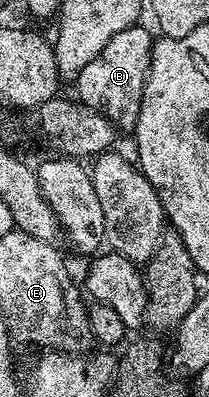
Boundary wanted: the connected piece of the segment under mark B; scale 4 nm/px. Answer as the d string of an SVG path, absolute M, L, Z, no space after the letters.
M136 23L121 31L120 34L113 36L109 43L105 44L101 53L97 55L91 63L87 63L84 69L79 73L77 87L79 87L78 100L90 107L93 111L99 113L105 119L109 119L115 124L116 130L127 131L134 130L137 123L137 115L141 111L141 99L145 91L147 82L147 72L151 66L151 47L153 36L147 29L142 29L142 24Z

